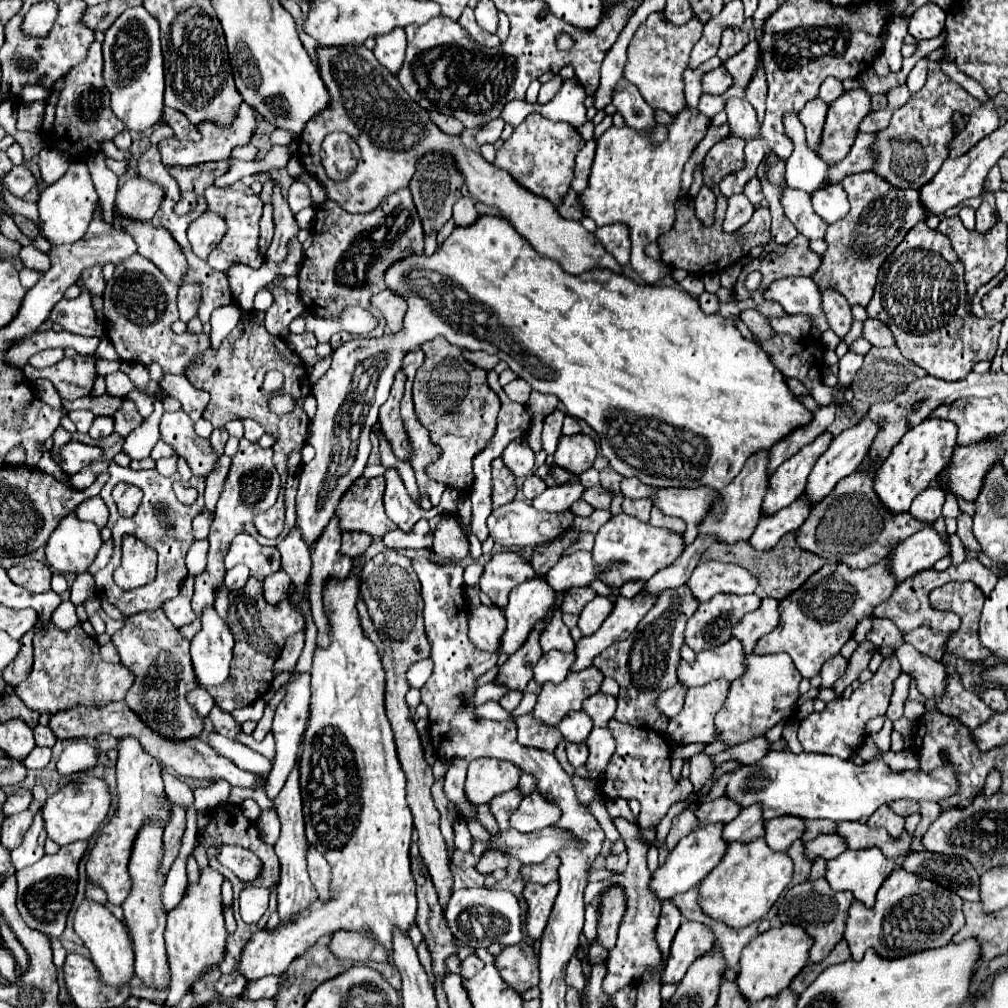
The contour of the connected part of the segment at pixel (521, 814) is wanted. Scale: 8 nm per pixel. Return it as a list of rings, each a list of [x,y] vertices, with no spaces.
[[[533,792],[523,798],[519,808],[511,816],[511,826],[517,828],[519,832],[535,832],[547,826],[555,826],[557,820],[561,818],[561,810],[545,800],[539,792]]]

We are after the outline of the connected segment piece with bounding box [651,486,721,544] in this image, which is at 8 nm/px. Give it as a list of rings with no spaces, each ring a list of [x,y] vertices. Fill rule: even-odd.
[[[661,488],[655,496],[651,496],[653,504],[663,510],[667,516],[683,518],[687,524],[685,530],[685,544],[691,544],[697,538],[697,528],[701,526],[701,520],[705,518],[705,512],[713,508],[713,502],[717,502],[721,496],[717,496],[717,490],[713,488]]]

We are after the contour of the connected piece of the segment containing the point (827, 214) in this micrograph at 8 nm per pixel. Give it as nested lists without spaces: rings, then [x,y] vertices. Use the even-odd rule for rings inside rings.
[[[841,184],[825,186],[821,192],[813,194],[813,208],[827,224],[833,224],[849,212],[847,192],[841,188]]]

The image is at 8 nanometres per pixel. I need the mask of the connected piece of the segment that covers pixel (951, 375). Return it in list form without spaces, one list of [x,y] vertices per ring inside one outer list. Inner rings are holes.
[[[925,222],[915,224],[907,232],[905,240],[893,250],[893,256],[889,256],[889,260],[885,260],[885,264],[881,266],[875,294],[867,306],[869,318],[881,320],[893,332],[895,344],[907,360],[925,368],[927,374],[949,382],[965,378],[977,362],[993,360],[1001,330],[1001,324],[997,320],[977,318],[969,312],[967,288],[963,280],[965,272],[963,268],[953,268],[955,262],[959,262],[959,258],[945,234],[941,234],[939,230],[931,230]]]

